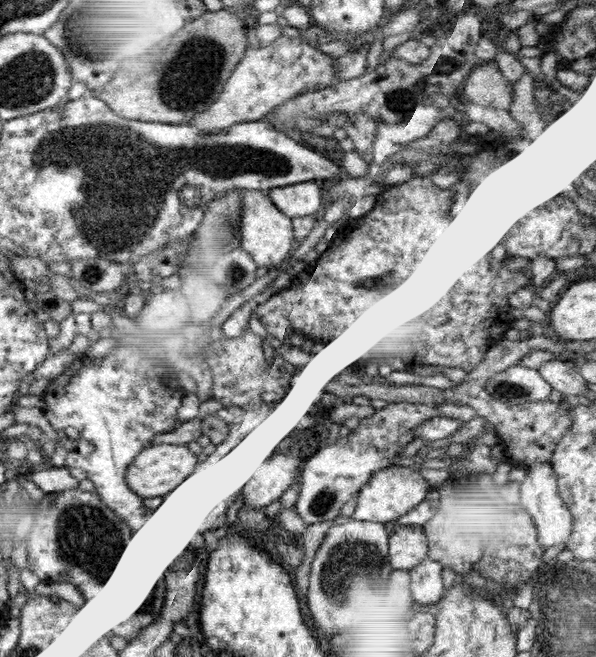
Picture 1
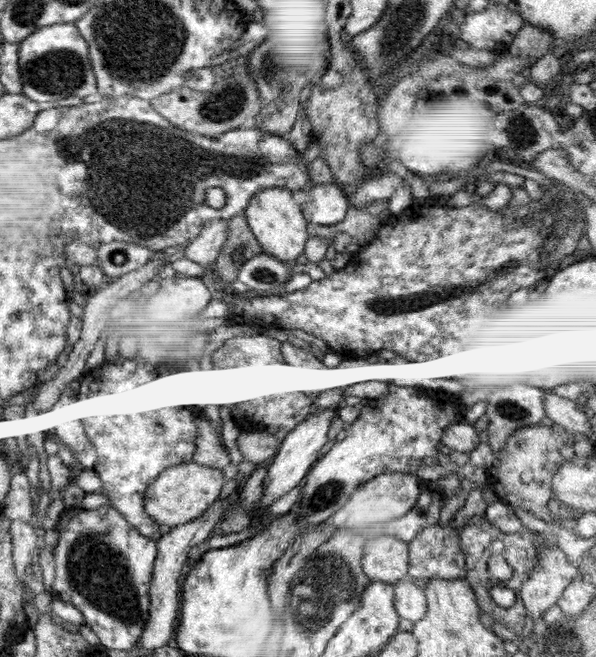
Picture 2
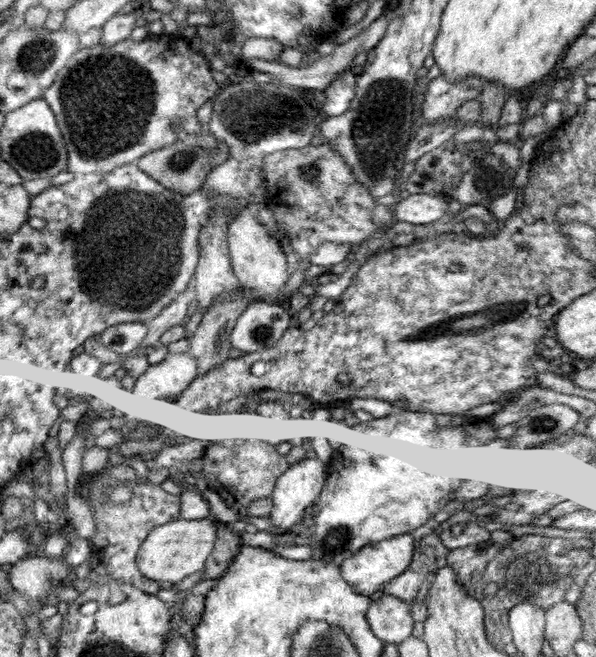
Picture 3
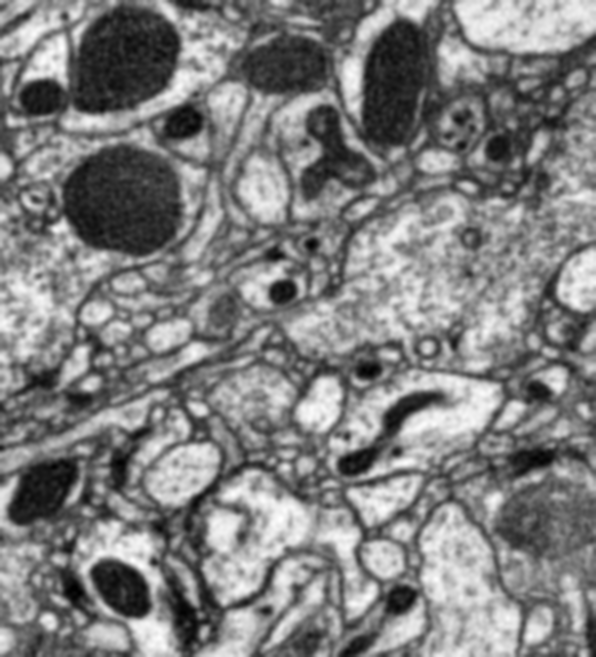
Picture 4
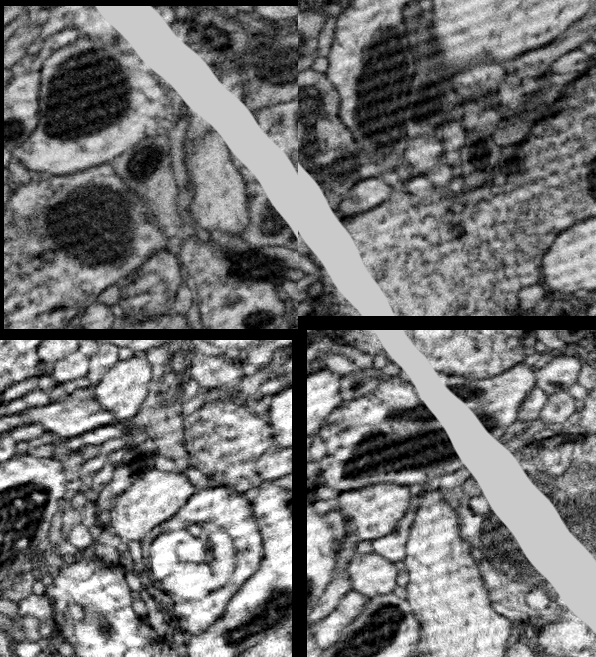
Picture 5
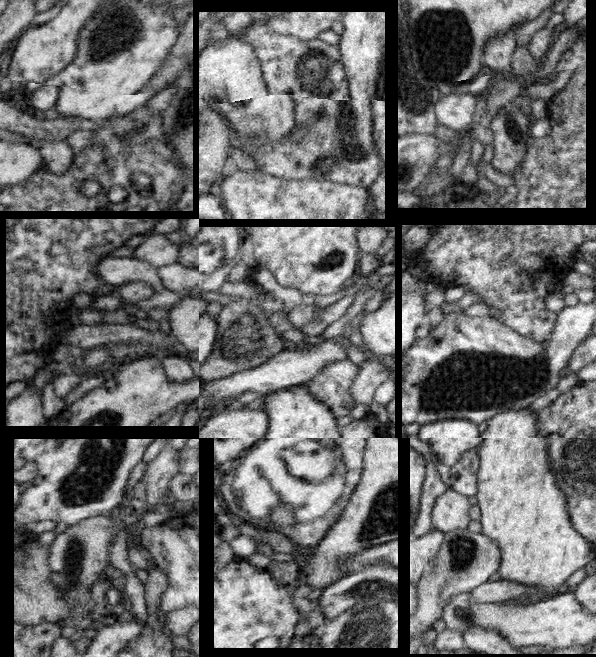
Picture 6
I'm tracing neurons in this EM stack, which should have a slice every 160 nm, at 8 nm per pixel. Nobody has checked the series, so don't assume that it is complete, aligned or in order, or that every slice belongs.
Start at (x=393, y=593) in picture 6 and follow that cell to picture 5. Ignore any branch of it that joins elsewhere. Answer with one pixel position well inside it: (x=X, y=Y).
(x=277, y=653)

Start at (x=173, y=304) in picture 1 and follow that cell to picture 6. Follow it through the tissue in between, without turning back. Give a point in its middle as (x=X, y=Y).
(x=197, y=321)

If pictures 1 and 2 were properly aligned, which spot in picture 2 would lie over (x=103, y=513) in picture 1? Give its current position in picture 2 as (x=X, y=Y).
(x=122, y=533)

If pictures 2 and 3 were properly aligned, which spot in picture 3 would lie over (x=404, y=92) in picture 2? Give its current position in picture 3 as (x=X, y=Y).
(x=392, y=165)

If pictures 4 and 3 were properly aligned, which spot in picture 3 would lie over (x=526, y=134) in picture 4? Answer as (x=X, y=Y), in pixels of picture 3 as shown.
(x=507, y=177)

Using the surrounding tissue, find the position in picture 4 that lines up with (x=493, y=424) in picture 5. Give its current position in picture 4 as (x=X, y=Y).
(x=487, y=428)

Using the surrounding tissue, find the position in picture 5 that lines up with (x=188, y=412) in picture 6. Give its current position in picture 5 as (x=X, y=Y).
(x=107, y=491)

